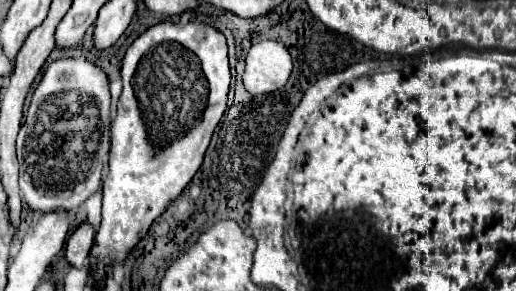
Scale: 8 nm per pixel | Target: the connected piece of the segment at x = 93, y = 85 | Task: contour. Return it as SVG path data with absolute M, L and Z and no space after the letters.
M62 57L48 65L32 95L26 121L16 143L20 161L20 191L32 211L42 215L58 209L74 211L100 189L102 163L110 151L110 101L110 81L100 65L88 61L86 57Z

